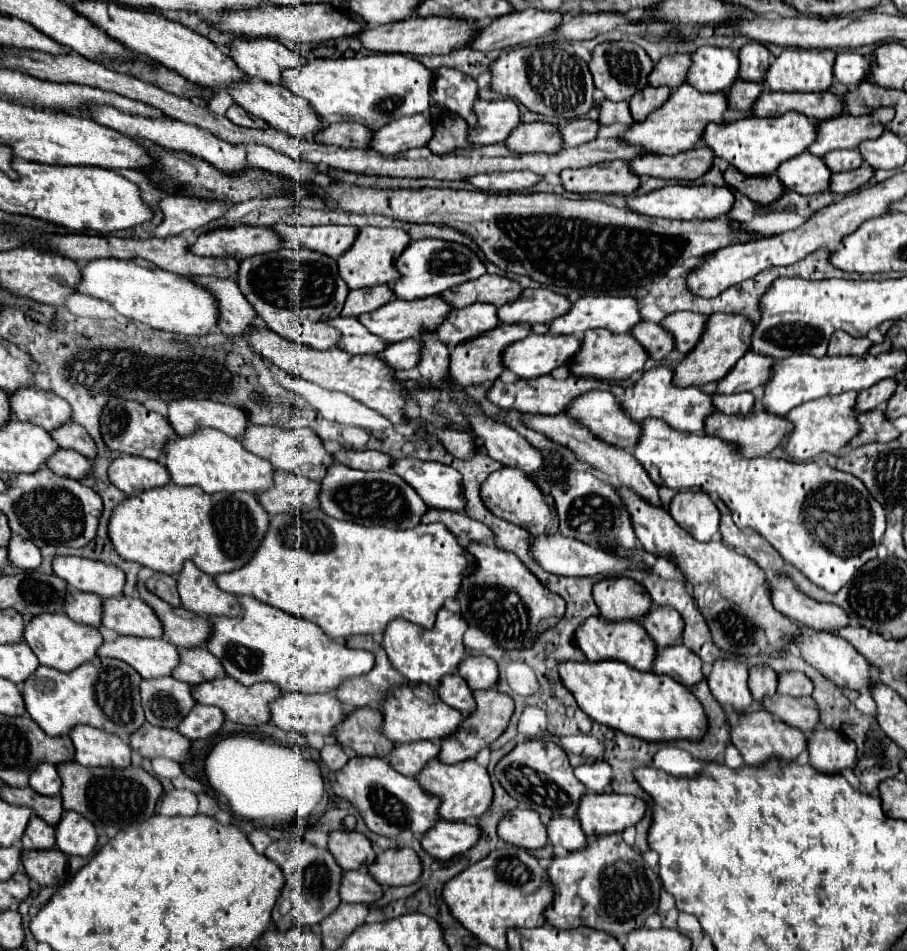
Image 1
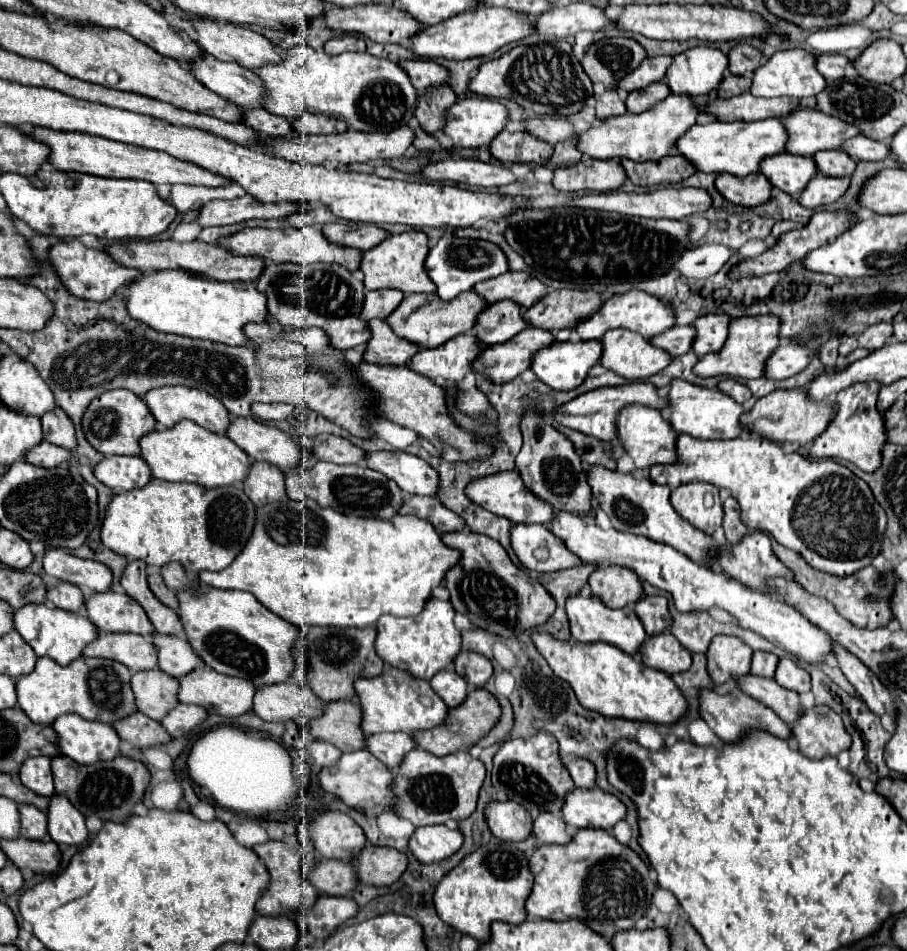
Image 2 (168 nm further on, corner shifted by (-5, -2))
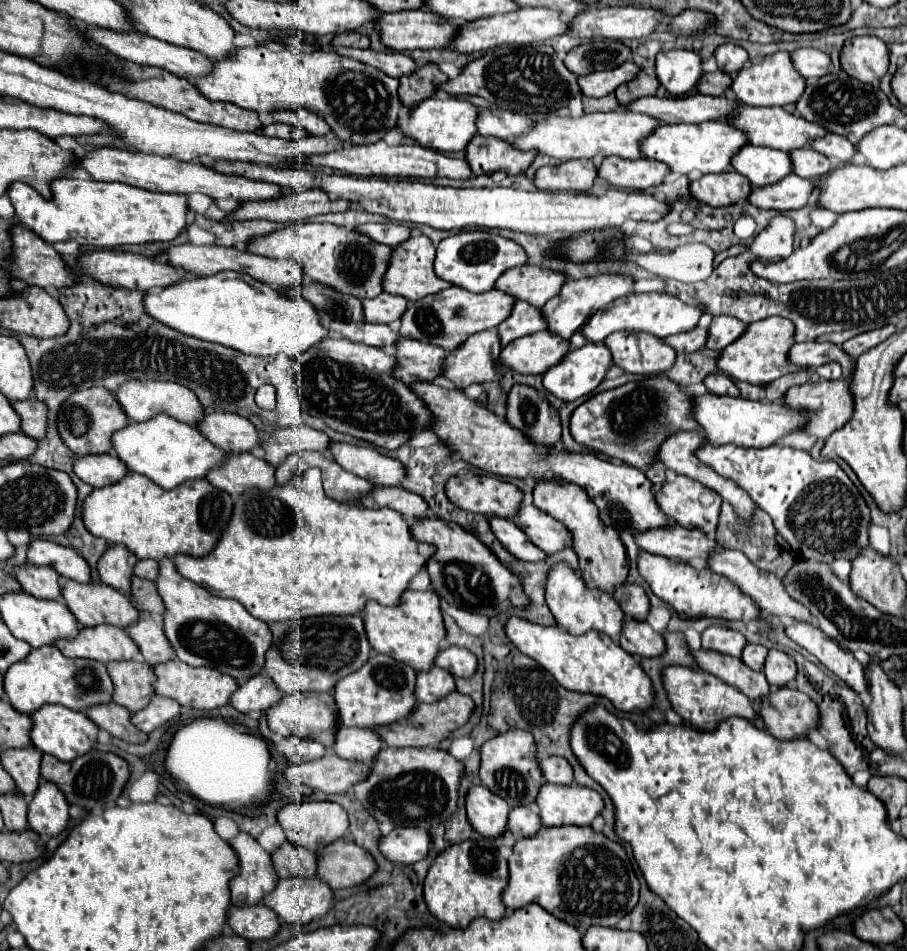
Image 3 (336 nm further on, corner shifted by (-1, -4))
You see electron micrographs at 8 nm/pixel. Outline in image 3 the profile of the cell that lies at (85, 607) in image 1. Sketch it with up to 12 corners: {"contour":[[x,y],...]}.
{"contour":[[25,564],[15,578],[41,600],[61,600],[59,574],[51,566]]}

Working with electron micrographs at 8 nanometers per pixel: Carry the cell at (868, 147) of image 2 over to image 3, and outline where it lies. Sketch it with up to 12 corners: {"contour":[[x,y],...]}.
{"contour":[[835,134],[813,140],[811,148],[849,162],[855,146]]}

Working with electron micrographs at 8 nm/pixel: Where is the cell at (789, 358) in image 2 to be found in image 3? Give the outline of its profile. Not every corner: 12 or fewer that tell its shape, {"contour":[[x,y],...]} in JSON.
{"contour":[[829,342],[793,344],[789,362],[817,368],[831,360],[851,374],[841,346]]}

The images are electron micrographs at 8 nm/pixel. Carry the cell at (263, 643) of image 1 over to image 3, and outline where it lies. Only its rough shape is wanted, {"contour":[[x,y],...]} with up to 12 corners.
{"contour":[[159,562],[175,656],[247,682],[271,630]]}

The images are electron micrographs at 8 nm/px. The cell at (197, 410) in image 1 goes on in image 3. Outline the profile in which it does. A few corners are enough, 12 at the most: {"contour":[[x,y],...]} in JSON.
{"contour":[[129,380],[115,392],[133,422],[167,414],[189,426],[205,416],[181,384]]}

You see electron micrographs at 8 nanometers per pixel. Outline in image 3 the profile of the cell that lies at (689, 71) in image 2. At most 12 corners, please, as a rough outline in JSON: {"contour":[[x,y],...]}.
{"contour":[[691,50],[657,54],[657,78],[673,96],[691,94],[703,62]]}

